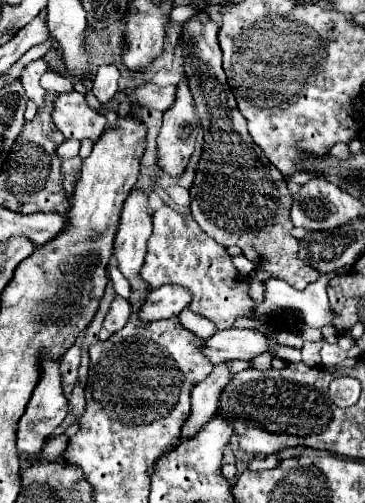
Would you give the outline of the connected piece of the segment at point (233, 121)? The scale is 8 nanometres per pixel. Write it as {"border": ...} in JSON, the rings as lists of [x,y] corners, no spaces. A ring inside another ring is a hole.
{"border":[[[190,17],[182,25],[182,67],[190,77],[196,113],[202,121],[204,149],[190,187],[190,213],[216,243],[222,247],[236,245],[254,267],[260,267],[274,277],[302,291],[318,279],[318,271],[298,257],[300,243],[292,237],[290,205],[286,177],[270,163],[264,151],[254,145],[246,129],[246,119],[238,111],[234,93],[222,69],[222,49],[218,45],[218,25],[208,17]]]}

